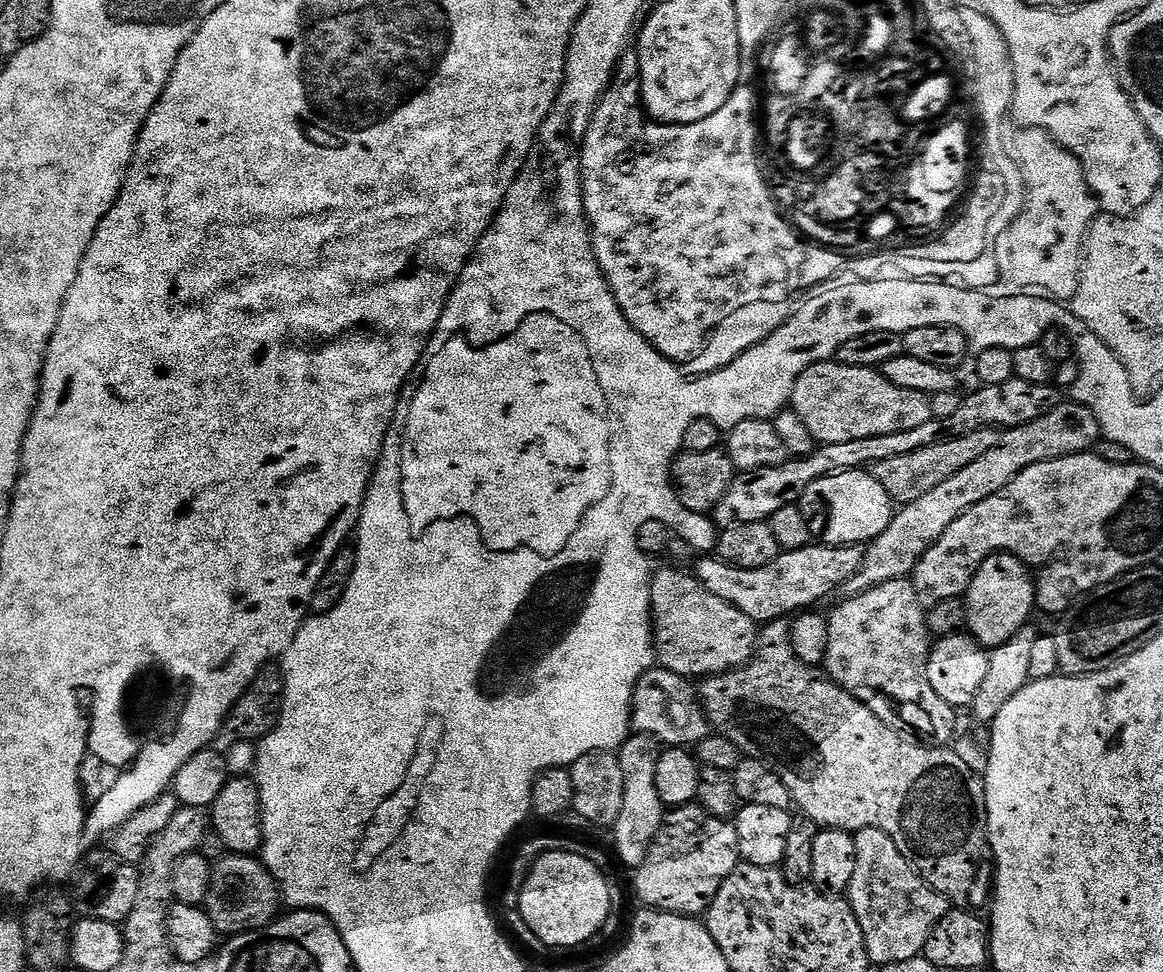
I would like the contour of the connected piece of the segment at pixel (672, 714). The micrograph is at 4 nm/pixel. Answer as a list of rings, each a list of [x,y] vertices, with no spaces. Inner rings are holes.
[[[656,666],[639,678],[640,685],[637,688],[635,685],[634,695],[630,700],[630,724],[635,731],[637,728],[648,736],[657,736],[664,746],[696,746],[701,740],[708,739],[709,717],[702,708],[700,713],[700,708],[696,705],[696,696],[688,689],[689,681],[685,677]]]

